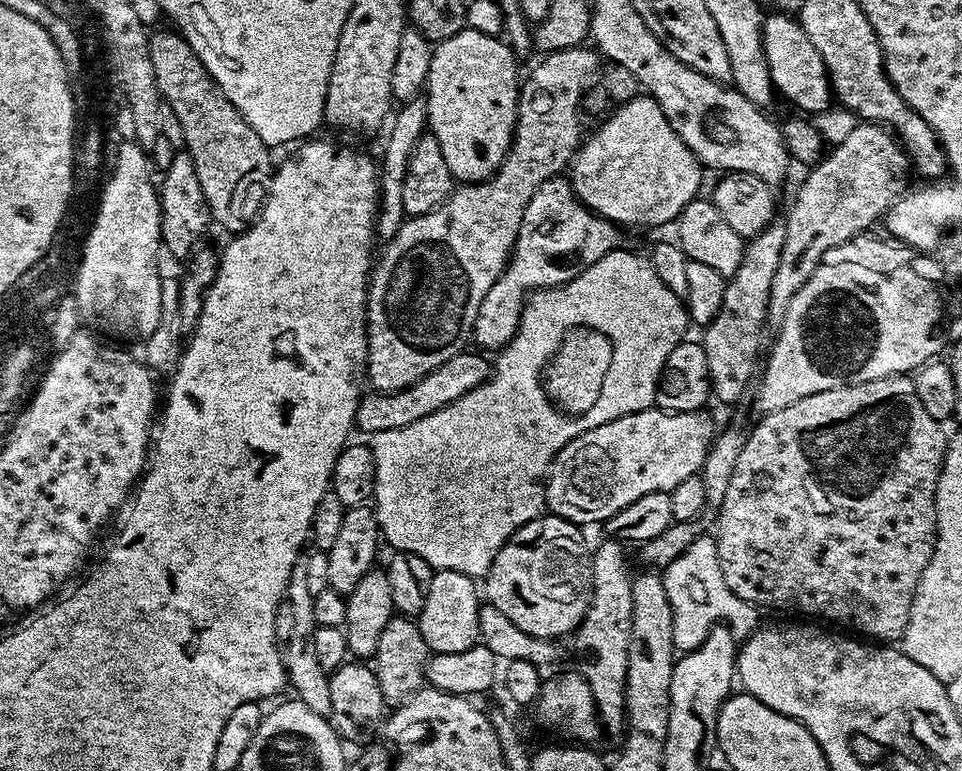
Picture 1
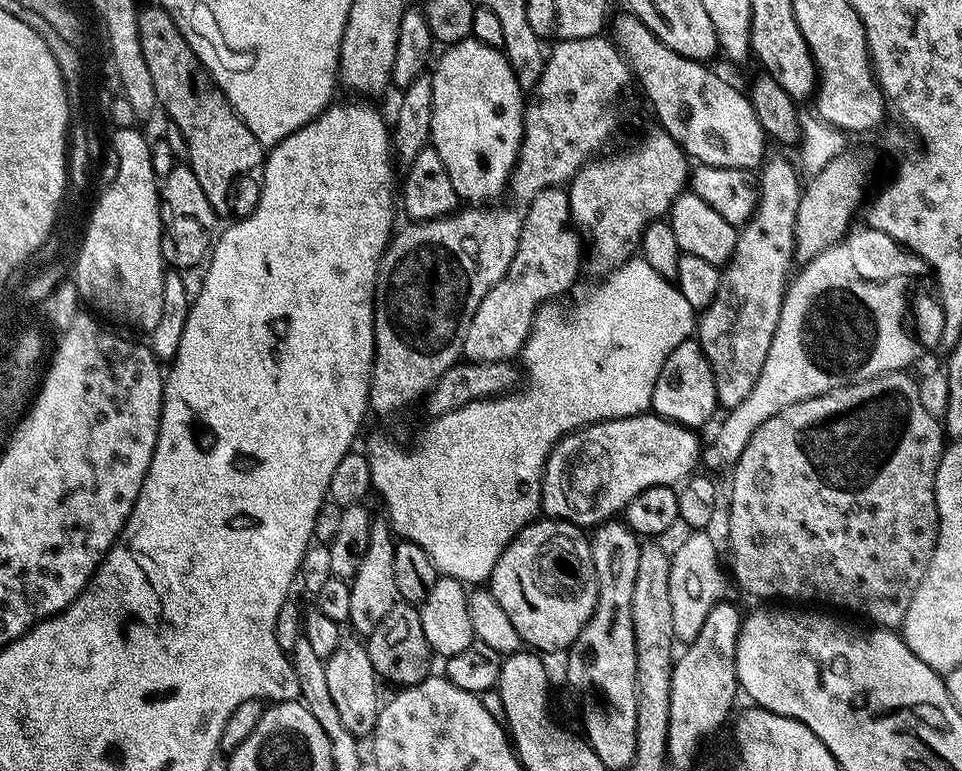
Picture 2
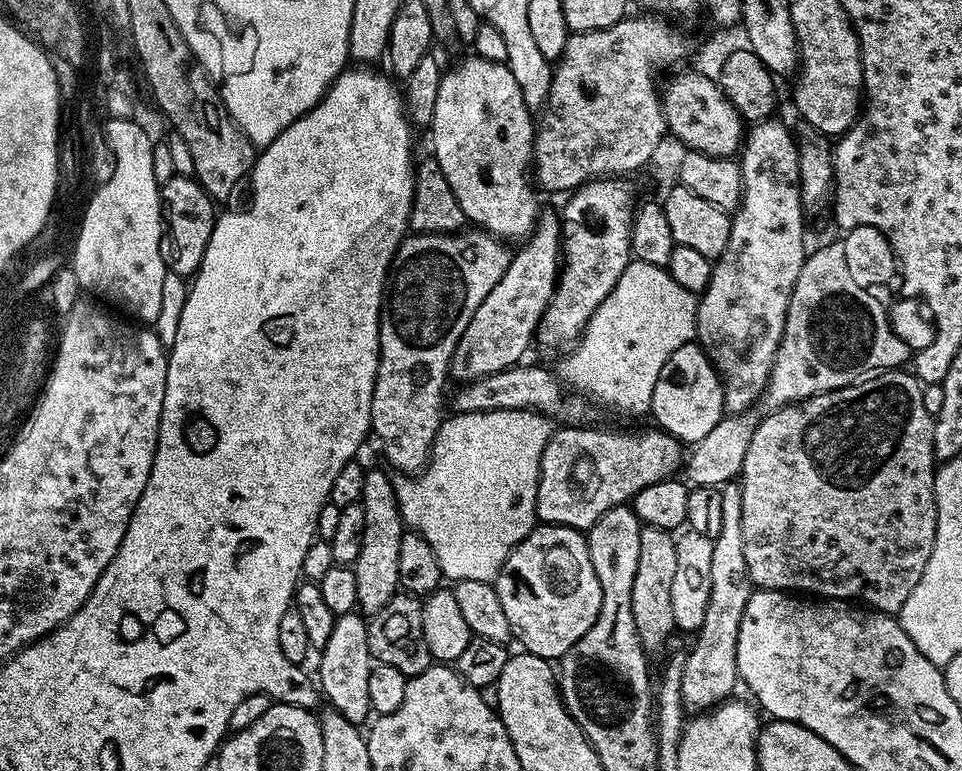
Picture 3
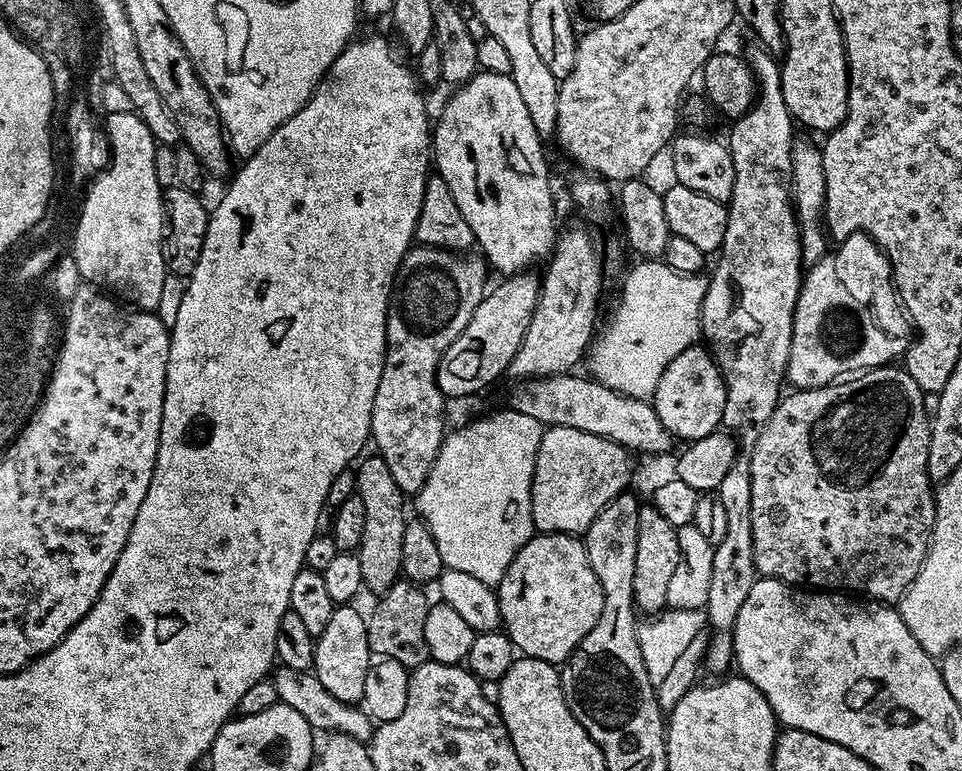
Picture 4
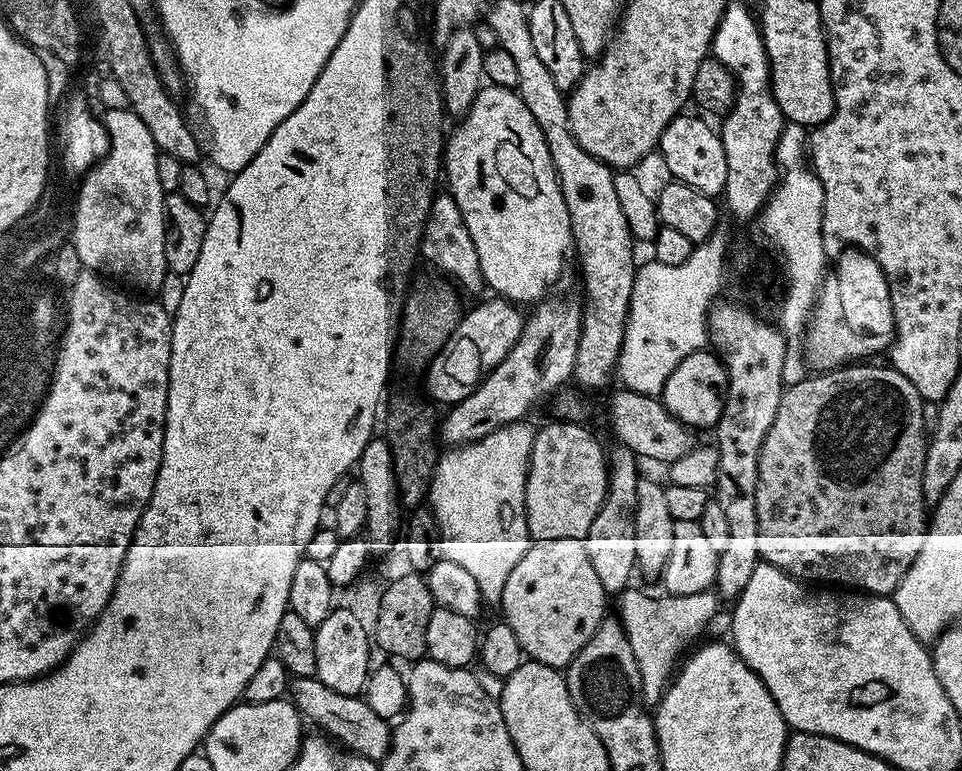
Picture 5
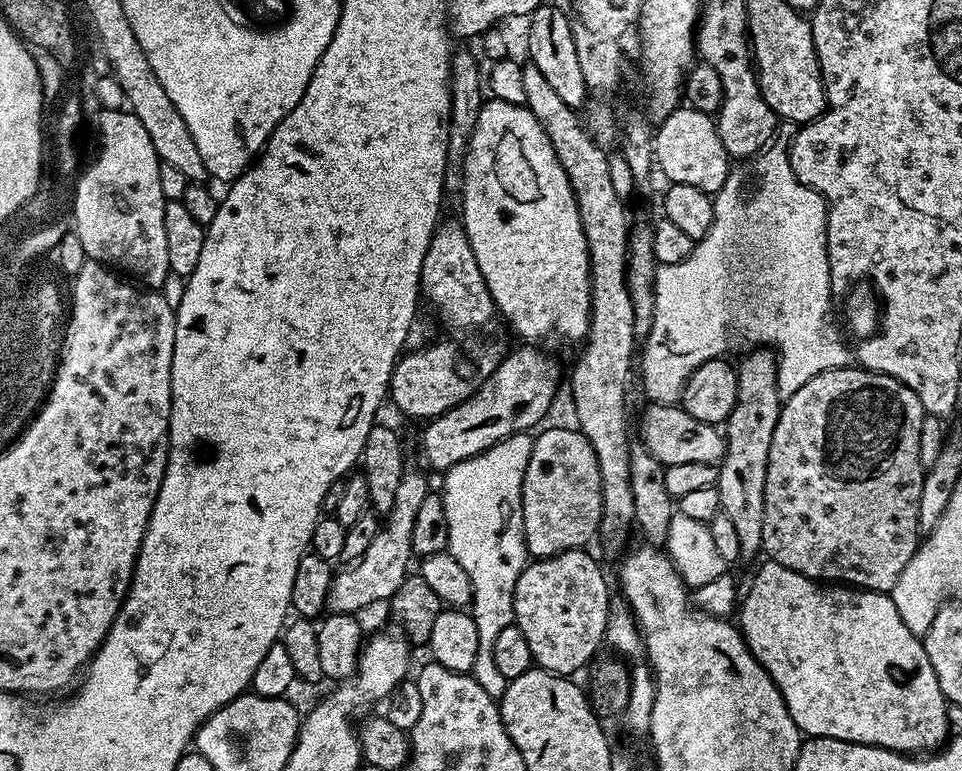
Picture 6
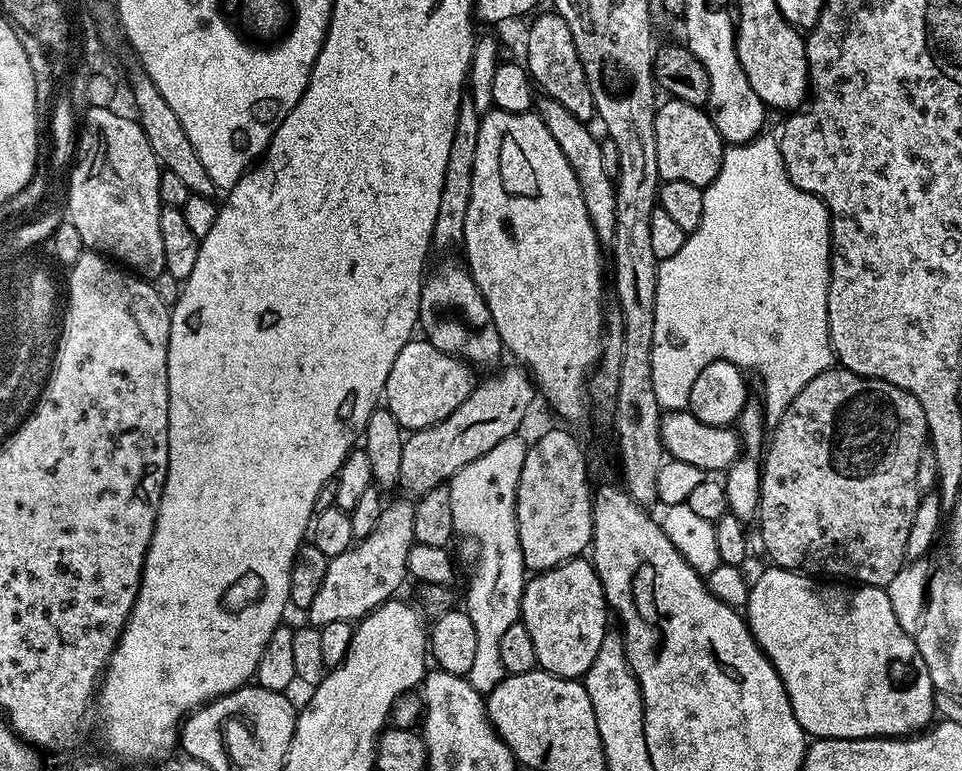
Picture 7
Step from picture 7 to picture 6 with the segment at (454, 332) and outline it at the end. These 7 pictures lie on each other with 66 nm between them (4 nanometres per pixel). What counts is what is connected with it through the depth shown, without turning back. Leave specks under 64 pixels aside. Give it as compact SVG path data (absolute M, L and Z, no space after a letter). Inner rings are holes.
M459 219L447 220L436 225L436 233L422 258L420 290L423 299L428 299L437 318L456 332L492 324L494 317L488 313L488 303L492 300L490 290L482 278L482 270L478 270L478 258L474 258L470 238Z

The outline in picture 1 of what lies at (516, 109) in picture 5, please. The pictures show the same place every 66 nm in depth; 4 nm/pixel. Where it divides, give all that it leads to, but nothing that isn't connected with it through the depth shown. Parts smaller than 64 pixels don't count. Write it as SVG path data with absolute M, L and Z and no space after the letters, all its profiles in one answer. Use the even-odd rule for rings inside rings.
M465 26L460 32L437 43L432 50L430 74L426 85L426 103L428 110L427 127L430 135L436 139L438 146L442 146L442 158L446 158L446 166L450 166L453 181L466 184L479 184L482 180L489 180L500 168L500 163L506 158L508 147L512 145L512 135L516 129L516 101L518 99L518 76L516 80L516 60L511 47L503 39L486 34L478 34L478 30Z

